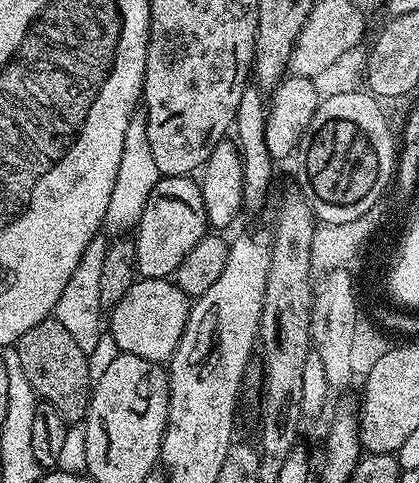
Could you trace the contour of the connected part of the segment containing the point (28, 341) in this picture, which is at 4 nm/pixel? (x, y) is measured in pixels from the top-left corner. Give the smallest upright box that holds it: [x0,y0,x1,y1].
[16,318,91,425]

